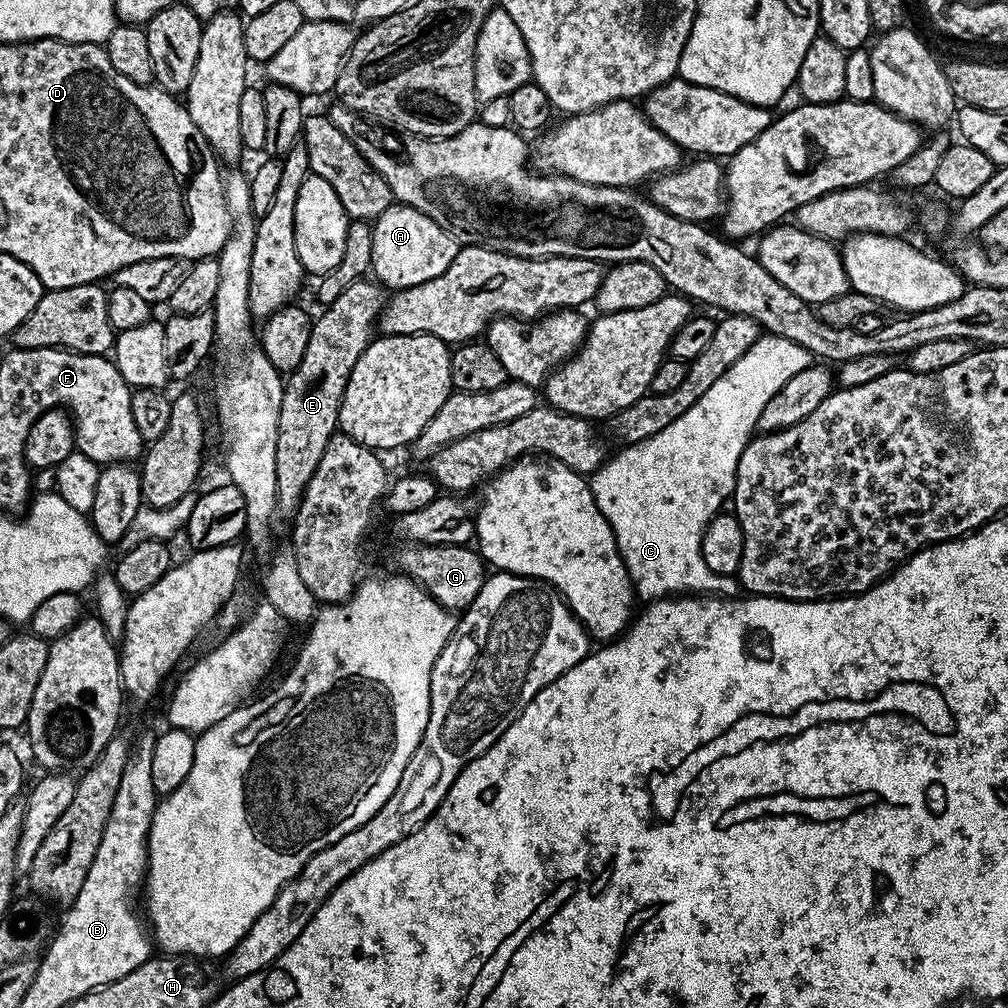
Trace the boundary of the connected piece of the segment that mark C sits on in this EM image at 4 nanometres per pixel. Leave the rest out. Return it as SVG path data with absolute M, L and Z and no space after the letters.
M761 335L760 340L754 342L754 346L750 346L750 350L746 350L746 354L742 354L742 358L738 358L738 362L734 362L734 366L730 366L730 370L726 370L726 374L722 374L722 378L718 378L718 382L714 382L714 386L710 386L710 390L706 390L706 394L702 394L702 398L698 398L698 402L694 402L694 406L690 406L690 410L686 410L686 414L682 414L682 418L677 418L675 422L670 422L670 426L666 426L666 430L654 434L654 438L646 438L641 444L630 444L621 447L621 452L613 460L611 457L591 477L590 483L592 493L596 499L596 505L601 514L608 519L608 524L616 536L616 547L620 549L620 555L624 557L624 565L628 575L632 578L634 592L639 599L641 596L644 602L651 602L665 598L676 598L681 594L703 594L721 598L736 598L741 595L742 589L737 577L714 574L714 570L710 570L710 566L706 566L706 562L700 553L706 526L723 509L720 507L729 503L732 491L736 485L738 458L742 458L742 450L747 446L750 439L750 432L747 432L744 428L739 428L736 423L739 422L741 416L742 419L748 420L749 425L754 426L758 422L758 414L762 414L762 406L766 406L766 402L770 402L770 398L774 398L774 394L778 394L778 390L782 390L782 386L786 386L786 382L790 382L790 378L794 378L794 374L798 374L800 370L806 370L812 363L814 363L813 356L802 346L798 346L798 342L790 342L781 336Z

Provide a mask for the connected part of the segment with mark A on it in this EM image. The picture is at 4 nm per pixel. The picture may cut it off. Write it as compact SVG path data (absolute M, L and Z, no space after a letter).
M393 202L374 221L372 237L374 254L370 272L388 290L418 286L422 282L430 282L430 278L438 278L438 274L442 274L446 266L454 262L458 251L456 239L446 230L442 230L438 222L399 202Z

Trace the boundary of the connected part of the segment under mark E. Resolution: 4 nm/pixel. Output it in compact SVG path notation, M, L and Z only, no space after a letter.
M375 279L355 280L324 313L312 321L310 342L306 342L306 354L296 369L287 373L282 410L278 414L278 442L274 450L274 478L276 479L276 510L282 517L296 515L302 502L302 494L326 454L326 446L337 435L340 423L340 407L346 390L346 382L362 354L374 339L380 311L386 303L386 292Z

